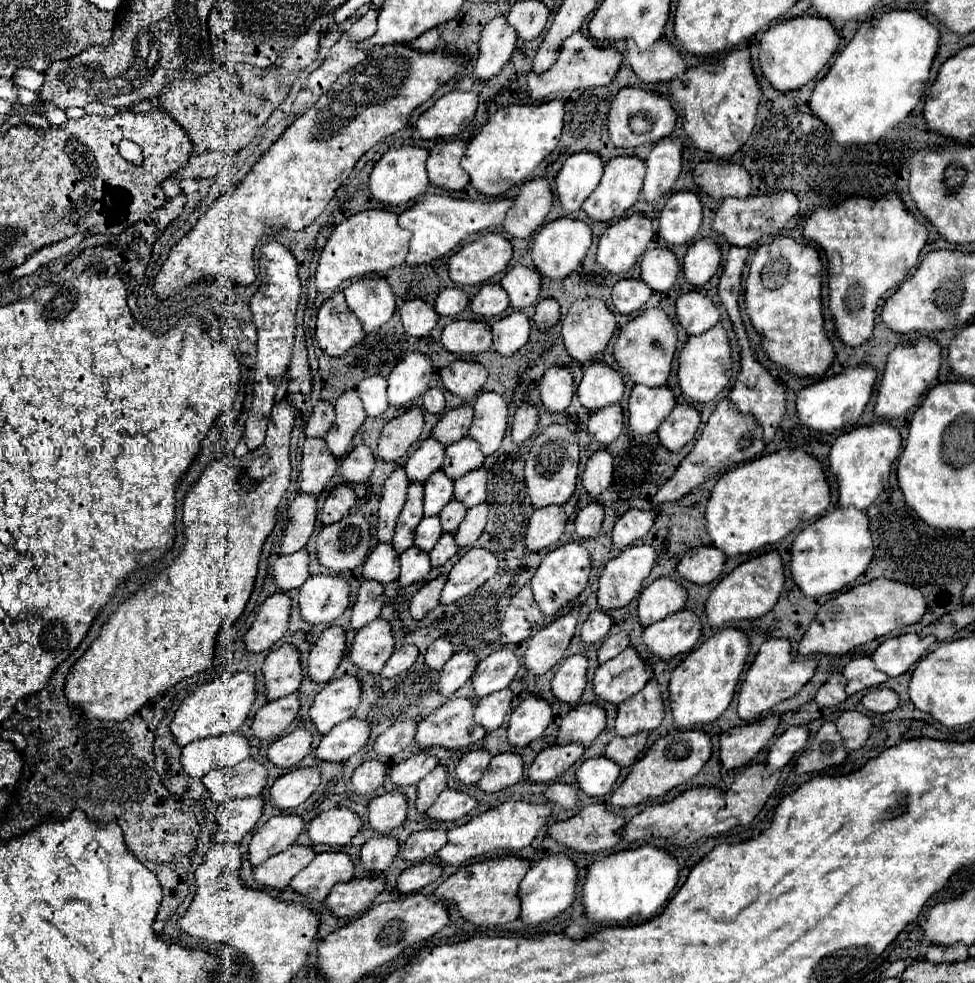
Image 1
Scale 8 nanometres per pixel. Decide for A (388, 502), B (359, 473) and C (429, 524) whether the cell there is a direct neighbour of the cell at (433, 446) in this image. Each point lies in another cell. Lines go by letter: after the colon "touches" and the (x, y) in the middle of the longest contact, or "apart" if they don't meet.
A: touches (406, 473)
B: apart
C: apart

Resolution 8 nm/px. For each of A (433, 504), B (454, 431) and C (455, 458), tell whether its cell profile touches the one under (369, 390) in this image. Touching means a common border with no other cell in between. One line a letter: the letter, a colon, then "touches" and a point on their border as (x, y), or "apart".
A: apart
B: apart
C: apart

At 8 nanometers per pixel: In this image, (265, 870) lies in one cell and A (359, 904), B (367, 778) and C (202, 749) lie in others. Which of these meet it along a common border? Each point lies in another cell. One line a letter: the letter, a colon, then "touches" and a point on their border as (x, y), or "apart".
A: apart
B: apart
C: apart

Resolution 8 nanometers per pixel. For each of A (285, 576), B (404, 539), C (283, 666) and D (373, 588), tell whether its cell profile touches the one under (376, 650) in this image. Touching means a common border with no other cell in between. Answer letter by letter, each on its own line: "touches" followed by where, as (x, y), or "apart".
A: apart
B: apart
C: apart
D: touches (367, 623)

